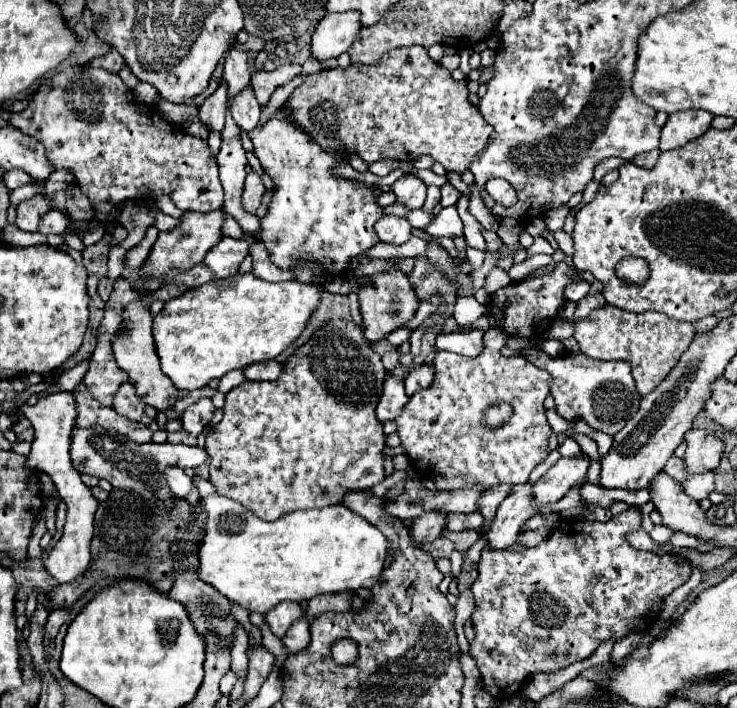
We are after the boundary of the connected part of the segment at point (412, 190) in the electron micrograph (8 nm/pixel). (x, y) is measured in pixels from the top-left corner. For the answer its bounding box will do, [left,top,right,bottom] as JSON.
[390,174,426,210]

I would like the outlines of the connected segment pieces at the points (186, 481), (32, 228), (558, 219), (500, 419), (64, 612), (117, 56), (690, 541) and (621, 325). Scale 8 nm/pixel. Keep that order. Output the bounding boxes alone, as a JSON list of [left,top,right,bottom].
[[166,468,192,498],[16,194,50,232],[544,204,569,231],[484,402,512,428],[44,606,70,648],[90,48,126,74],[668,532,704,548],[574,304,718,396]]

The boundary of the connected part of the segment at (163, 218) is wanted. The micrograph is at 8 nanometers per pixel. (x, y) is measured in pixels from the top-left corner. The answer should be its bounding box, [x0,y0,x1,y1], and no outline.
[154,212,180,232]

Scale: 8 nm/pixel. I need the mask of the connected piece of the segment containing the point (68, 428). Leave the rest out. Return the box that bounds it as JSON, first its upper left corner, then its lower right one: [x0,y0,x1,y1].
[20,392,98,584]

